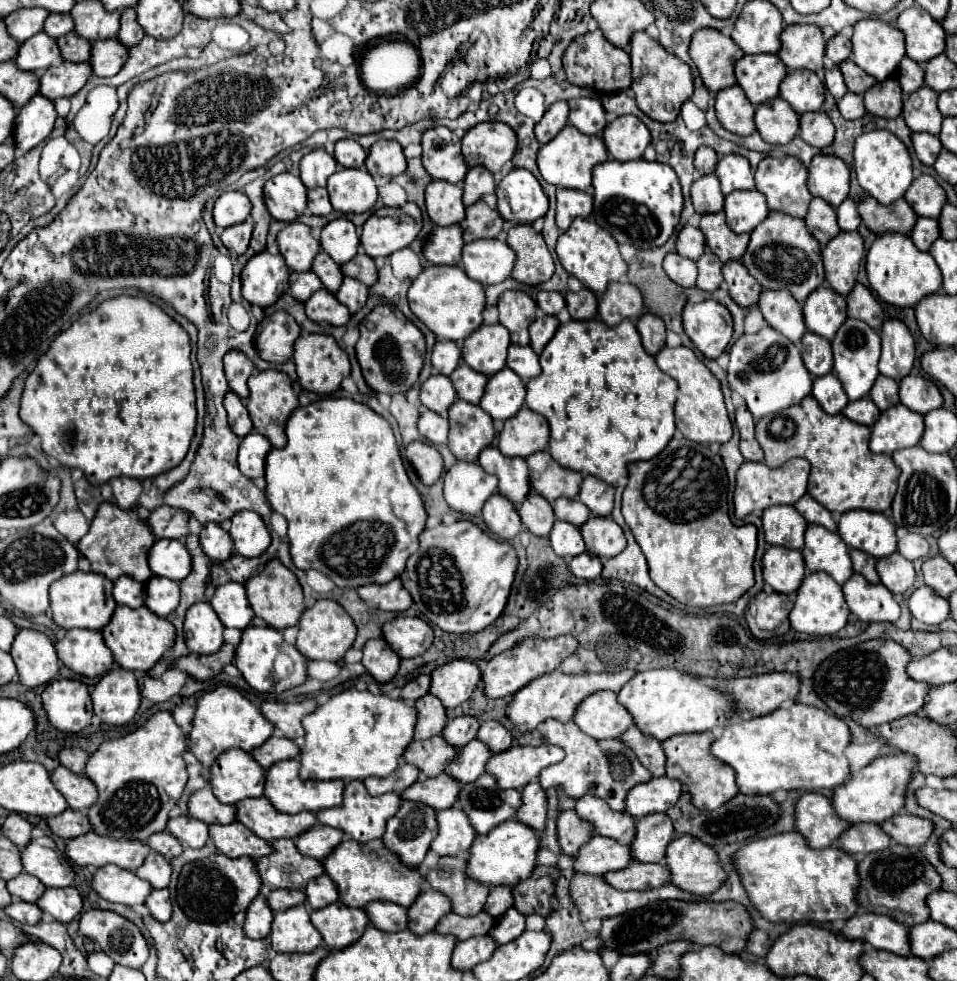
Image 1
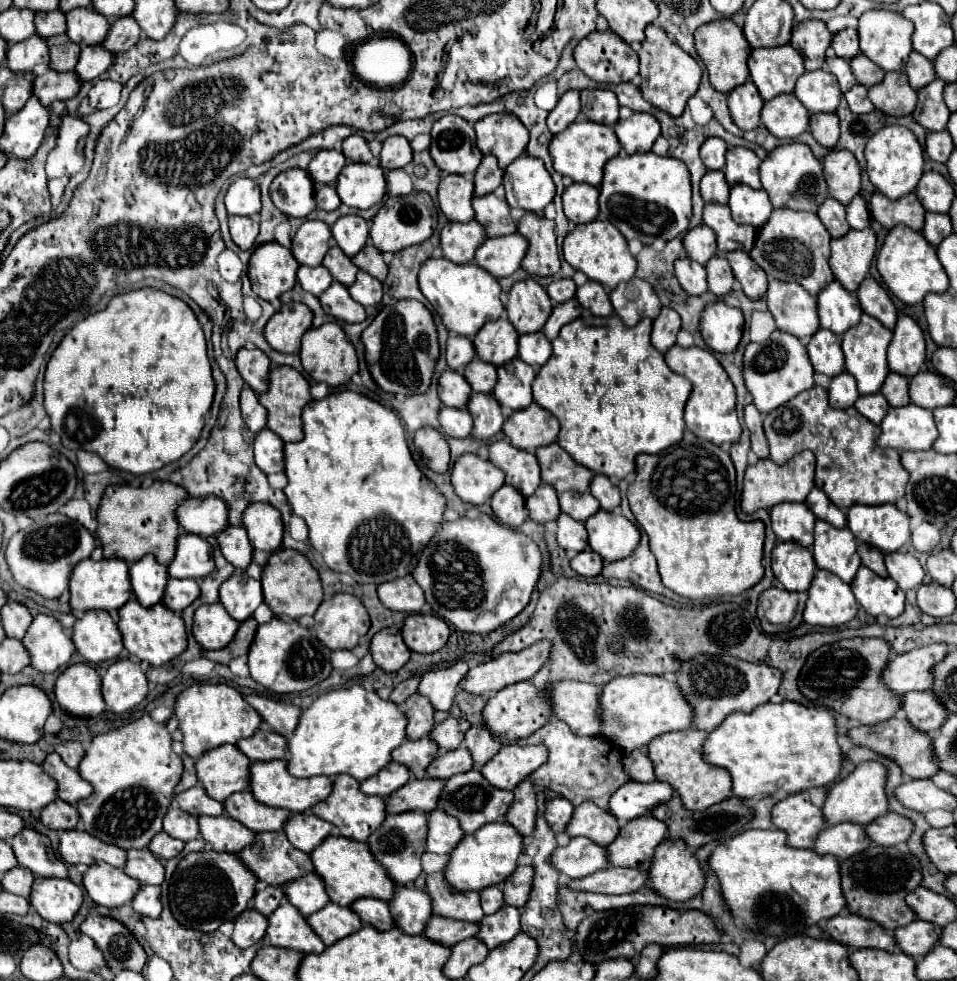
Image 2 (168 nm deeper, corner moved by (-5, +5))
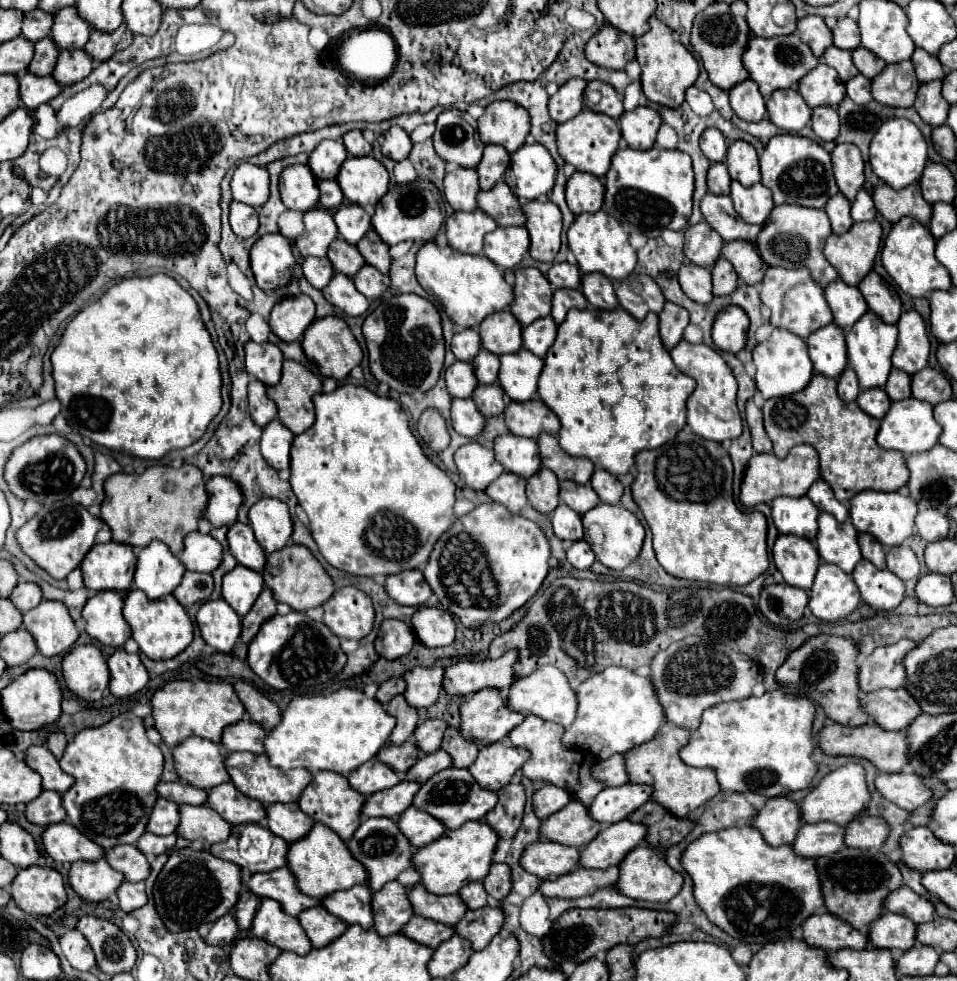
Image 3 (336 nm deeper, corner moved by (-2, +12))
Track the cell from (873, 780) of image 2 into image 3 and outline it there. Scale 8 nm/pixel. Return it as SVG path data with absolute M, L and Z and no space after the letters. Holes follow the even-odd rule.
M848 763L836 771L830 771L800 803L800 817L804 823L832 821L836 825L848 825L856 815L860 815L870 801L870 793L864 779L864 769L858 763Z

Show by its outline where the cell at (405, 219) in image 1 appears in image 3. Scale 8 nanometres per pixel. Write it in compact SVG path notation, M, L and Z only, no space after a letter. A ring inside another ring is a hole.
M414 181L410 185L394 185L376 205L376 211L372 215L372 225L376 233L380 233L382 241L388 245L396 245L400 241L412 239L412 241L432 241L444 221L442 211L442 195L436 185L430 181Z

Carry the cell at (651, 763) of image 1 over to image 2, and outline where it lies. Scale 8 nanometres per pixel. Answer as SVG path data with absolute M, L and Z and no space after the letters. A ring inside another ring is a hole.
M647 746L635 748L635 752L625 756L625 770L631 772L633 780L637 782L653 782L655 768L651 768L651 760L647 760Z

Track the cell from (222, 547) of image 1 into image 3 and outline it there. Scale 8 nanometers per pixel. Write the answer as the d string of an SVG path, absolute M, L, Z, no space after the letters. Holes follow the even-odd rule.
M234 523L228 531L228 545L240 565L246 565L254 571L262 571L266 567L266 553L254 539L250 525Z

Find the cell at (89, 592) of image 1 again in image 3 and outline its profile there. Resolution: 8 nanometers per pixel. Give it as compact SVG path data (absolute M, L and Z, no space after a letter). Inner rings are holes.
M116 541L96 543L82 561L84 585L92 593L104 589L128 591L132 585L134 567L136 567L134 547Z

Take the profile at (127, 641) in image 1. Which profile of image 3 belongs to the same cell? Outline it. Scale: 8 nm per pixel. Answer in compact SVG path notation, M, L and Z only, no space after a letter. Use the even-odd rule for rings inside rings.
M132 589L124 601L124 617L132 627L132 637L140 645L140 651L146 653L150 659L172 659L192 643L194 625L186 609L174 599L174 595L152 601L146 597L146 593Z

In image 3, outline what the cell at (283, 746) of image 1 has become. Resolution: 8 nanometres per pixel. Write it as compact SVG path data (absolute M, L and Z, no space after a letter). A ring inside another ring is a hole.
M242 719L224 727L222 745L228 751L250 751L250 753L264 753L264 729L250 719Z

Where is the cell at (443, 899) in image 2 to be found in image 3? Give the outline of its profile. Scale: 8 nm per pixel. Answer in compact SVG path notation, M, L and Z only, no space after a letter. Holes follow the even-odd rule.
M416 885L408 891L408 901L414 909L414 915L428 917L430 921L444 923L448 927L456 925L460 917L464 917L466 907L460 897L456 895L432 895L422 885Z

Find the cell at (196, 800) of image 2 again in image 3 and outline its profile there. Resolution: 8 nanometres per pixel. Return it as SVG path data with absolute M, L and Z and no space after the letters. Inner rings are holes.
M172 781L172 783L158 783L156 787L158 795L162 793L164 799L176 803L176 805L182 805L182 803L188 803L188 805L204 805L206 803L206 797L208 793L204 789L196 789L184 781Z

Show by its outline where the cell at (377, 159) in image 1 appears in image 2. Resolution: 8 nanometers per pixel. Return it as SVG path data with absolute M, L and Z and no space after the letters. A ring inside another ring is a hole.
M389 136L383 142L383 150L381 150L381 168L385 170L395 170L395 168L403 168L411 162L413 152L407 140L403 140L403 136Z

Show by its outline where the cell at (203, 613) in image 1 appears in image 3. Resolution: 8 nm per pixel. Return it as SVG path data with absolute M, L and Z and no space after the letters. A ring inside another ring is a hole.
M206 601L198 615L198 625L202 631L202 637L208 645L212 645L216 651L232 653L234 645L240 639L242 621L240 615L224 601Z

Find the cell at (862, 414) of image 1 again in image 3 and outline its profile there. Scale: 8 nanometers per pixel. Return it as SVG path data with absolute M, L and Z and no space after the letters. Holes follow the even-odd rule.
M866 389L860 393L860 397L856 399L856 403L864 409L864 413L868 413L870 417L876 417L876 419L882 419L888 409L890 409L890 399L886 395L884 389Z

